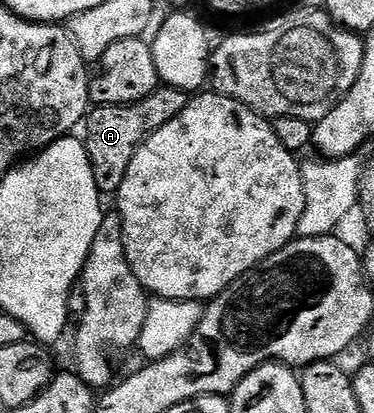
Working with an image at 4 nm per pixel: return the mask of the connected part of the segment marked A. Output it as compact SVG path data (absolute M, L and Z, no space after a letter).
M161 84L155 92L151 92L151 96L138 102L110 106L94 105L90 109L83 123L83 141L87 148L87 156L91 160L91 173L94 174L95 184L101 189L102 195L116 195L138 148L156 130L163 128L163 124L175 120L175 116L179 116L179 112L187 108L189 100L190 95L186 91Z

